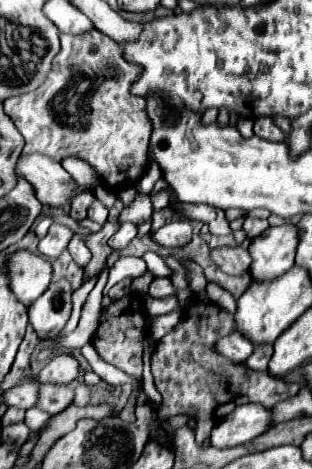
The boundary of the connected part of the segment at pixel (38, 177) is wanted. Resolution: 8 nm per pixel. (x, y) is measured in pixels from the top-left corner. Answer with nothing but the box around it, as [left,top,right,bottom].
[16,153,76,207]

